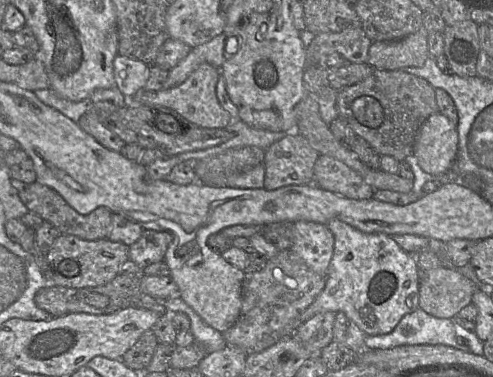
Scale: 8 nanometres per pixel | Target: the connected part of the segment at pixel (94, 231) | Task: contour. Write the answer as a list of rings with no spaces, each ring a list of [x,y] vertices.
[[[37,181],[26,185],[23,190],[19,191],[22,203],[30,212],[39,215],[44,221],[50,222],[60,235],[74,235],[88,241],[108,239],[113,214],[108,208],[98,207],[91,213],[82,215],[75,211],[54,189]]]

